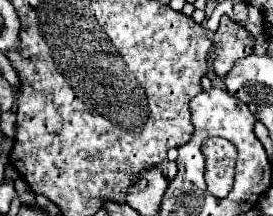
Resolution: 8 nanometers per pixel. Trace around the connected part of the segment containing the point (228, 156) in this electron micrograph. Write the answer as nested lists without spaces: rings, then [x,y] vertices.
[[[214,137],[202,144],[202,152],[207,190],[213,192],[215,198],[225,198],[233,188],[237,148],[224,138]]]

